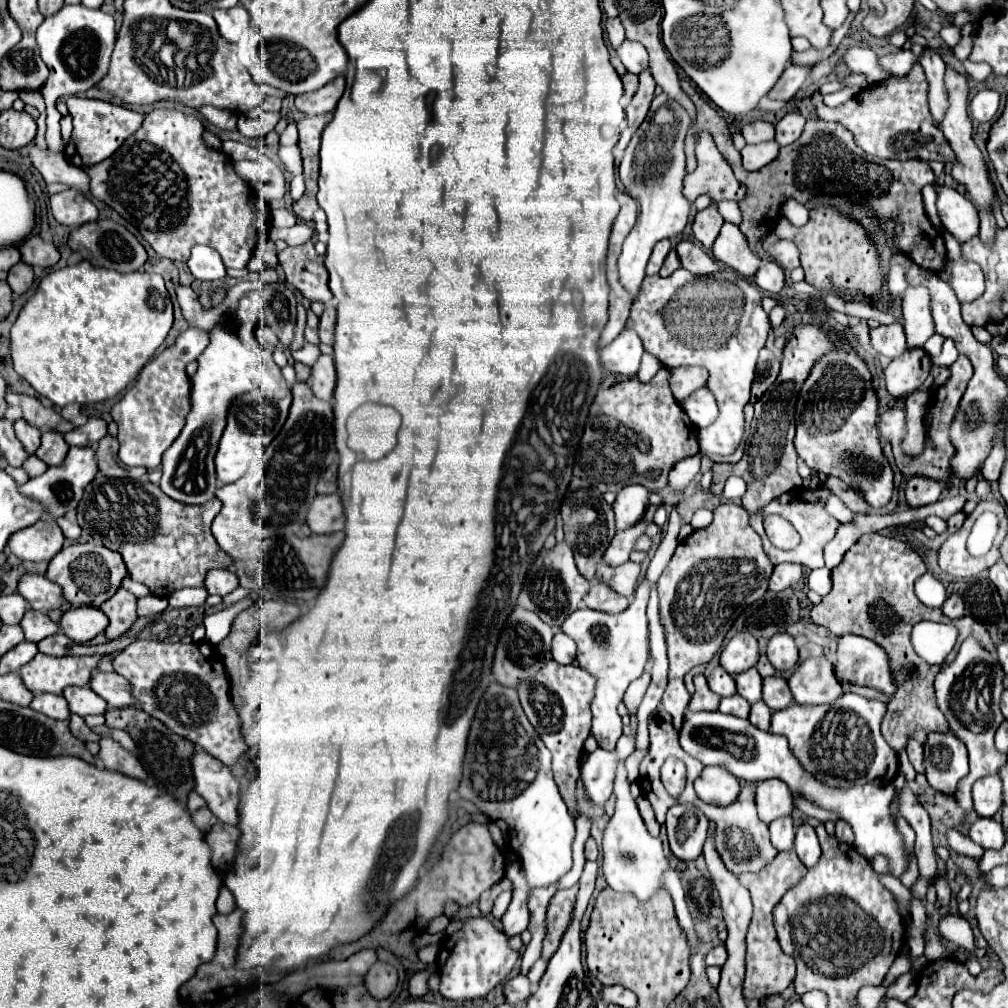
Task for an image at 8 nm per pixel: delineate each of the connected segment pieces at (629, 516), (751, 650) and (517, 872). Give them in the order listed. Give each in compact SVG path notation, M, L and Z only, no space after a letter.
M628 485L616 495L616 501L612 503L612 511L616 515L616 529L628 529L644 517L648 509L648 495L650 493L642 485Z
M736 633L720 655L720 665L730 673L738 675L758 663L758 641L750 633Z
M514 863L506 871L506 877L514 883L514 895L512 895L512 901L510 901L508 909L506 909L506 913L502 915L502 927L504 927L506 937L514 937L514 935L520 935L528 927L530 911L526 907L526 901L528 901L530 887L526 885L524 871L520 869L518 863Z

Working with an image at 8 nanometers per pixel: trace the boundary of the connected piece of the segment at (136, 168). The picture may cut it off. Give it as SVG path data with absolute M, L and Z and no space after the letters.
M164 107L152 109L142 127L128 137L112 157L86 169L90 175L90 193L130 221L160 257L186 263L190 249L202 243L216 249L226 267L244 269L248 267L252 251L258 245L254 223L258 197L244 181L240 181L230 159L222 151L206 147L202 133L204 125L196 111Z

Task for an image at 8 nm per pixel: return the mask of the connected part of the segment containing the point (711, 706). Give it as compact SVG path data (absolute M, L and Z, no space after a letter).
M704 675L694 677L694 685L696 685L696 693L692 695L688 709L692 709L692 711L716 711L720 697L716 697L716 693L710 691L706 677Z

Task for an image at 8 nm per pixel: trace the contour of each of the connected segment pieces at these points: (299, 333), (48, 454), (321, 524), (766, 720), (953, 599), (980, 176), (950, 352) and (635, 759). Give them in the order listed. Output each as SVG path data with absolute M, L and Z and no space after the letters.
M298 303L298 323L296 323L296 335L294 335L294 343L292 349L302 349L304 347L304 327L306 327L306 309Z
M46 431L42 435L42 445L36 451L36 455L46 463L46 465L60 465L68 453L70 445L64 441L62 433L56 431Z
M338 493L318 495L308 513L308 527L316 535L336 533L344 529L344 507Z
M764 701L752 705L752 709L750 709L750 723L754 727L758 727L762 731L768 731L770 729L770 717L772 717L772 711L770 711L770 707Z
M952 593L952 595L944 601L942 609L944 609L944 615L948 615L950 619L962 617L962 615L964 615L964 599L962 599L958 593Z
M946 67L946 73L944 73L944 85L948 85L948 113L944 113L944 125L942 125L942 131L946 135L946 139L950 141L956 157L958 157L958 163L954 165L952 169L952 175L954 179L966 187L968 195L982 207L992 207L994 203L994 187L992 187L992 181L986 173L986 161L980 153L980 149L976 147L974 139L972 139L972 119L966 111L968 107L968 77L958 73L954 67Z
M946 339L942 346L941 354L932 358L932 369L938 367L949 367L956 361L959 352L954 343L950 343L950 339Z
M636 749L636 751L626 759L626 769L628 769L628 779L630 779L630 781L636 781L636 777L638 777L638 765L640 765L640 761L644 759L644 755L646 755L646 751Z

